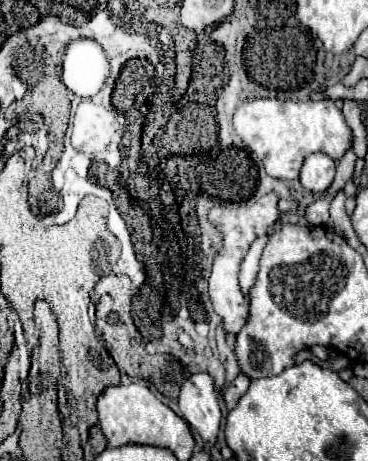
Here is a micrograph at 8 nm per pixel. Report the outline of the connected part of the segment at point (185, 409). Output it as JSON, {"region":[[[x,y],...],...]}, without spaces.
{"region":[[[205,371],[193,373],[181,387],[179,409],[183,419],[211,445],[217,439],[217,427],[221,421],[219,399],[215,393],[213,377]]]}

